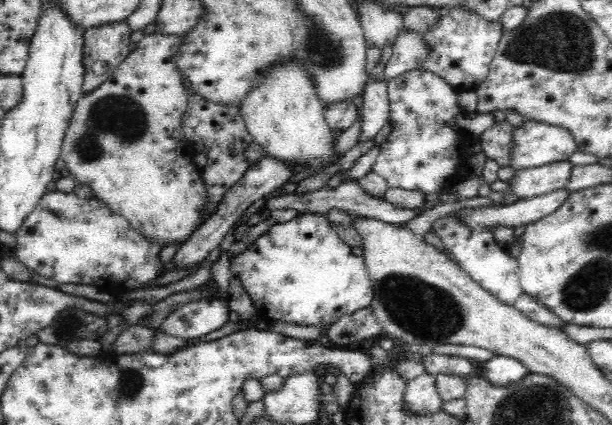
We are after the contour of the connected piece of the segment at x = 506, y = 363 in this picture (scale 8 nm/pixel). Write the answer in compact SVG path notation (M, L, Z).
M495 354L483 364L483 368L487 381L495 386L510 386L528 374L526 367L519 360Z

